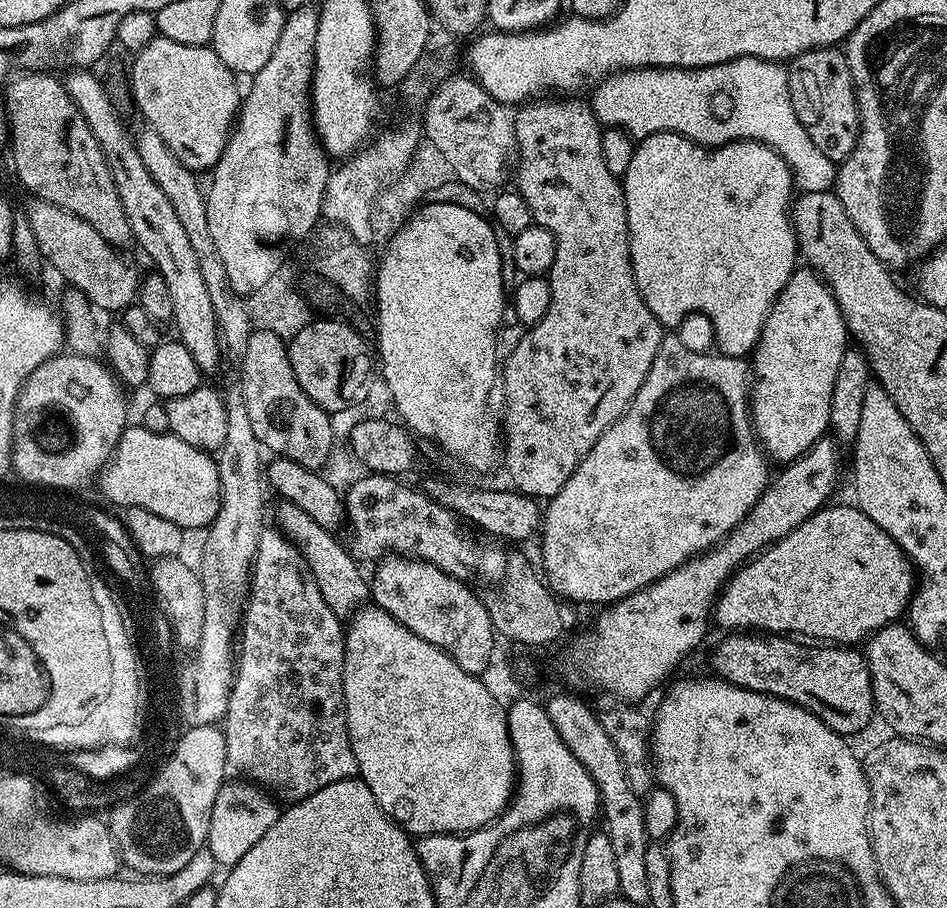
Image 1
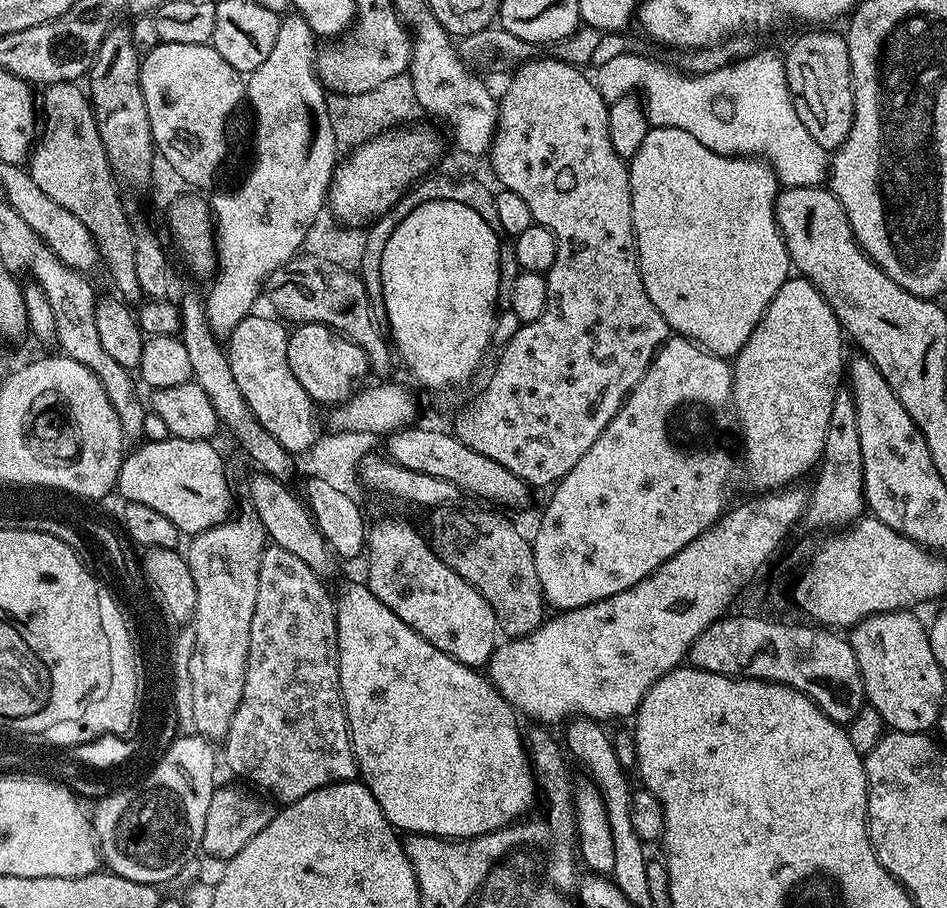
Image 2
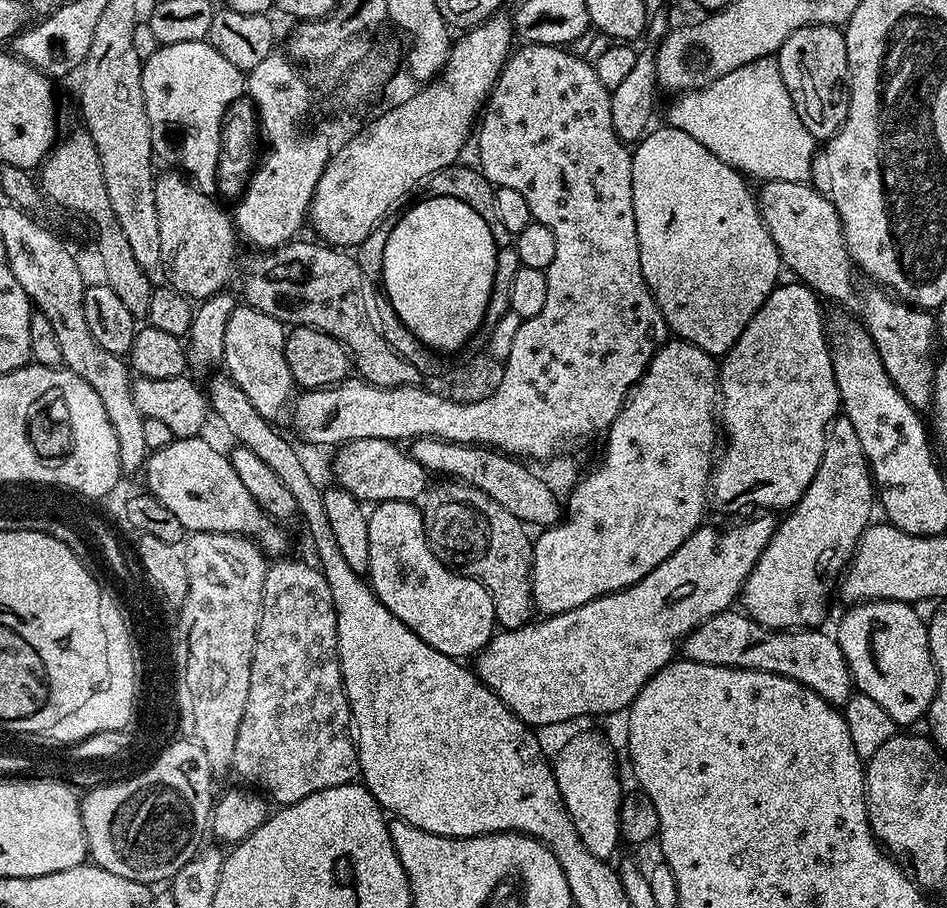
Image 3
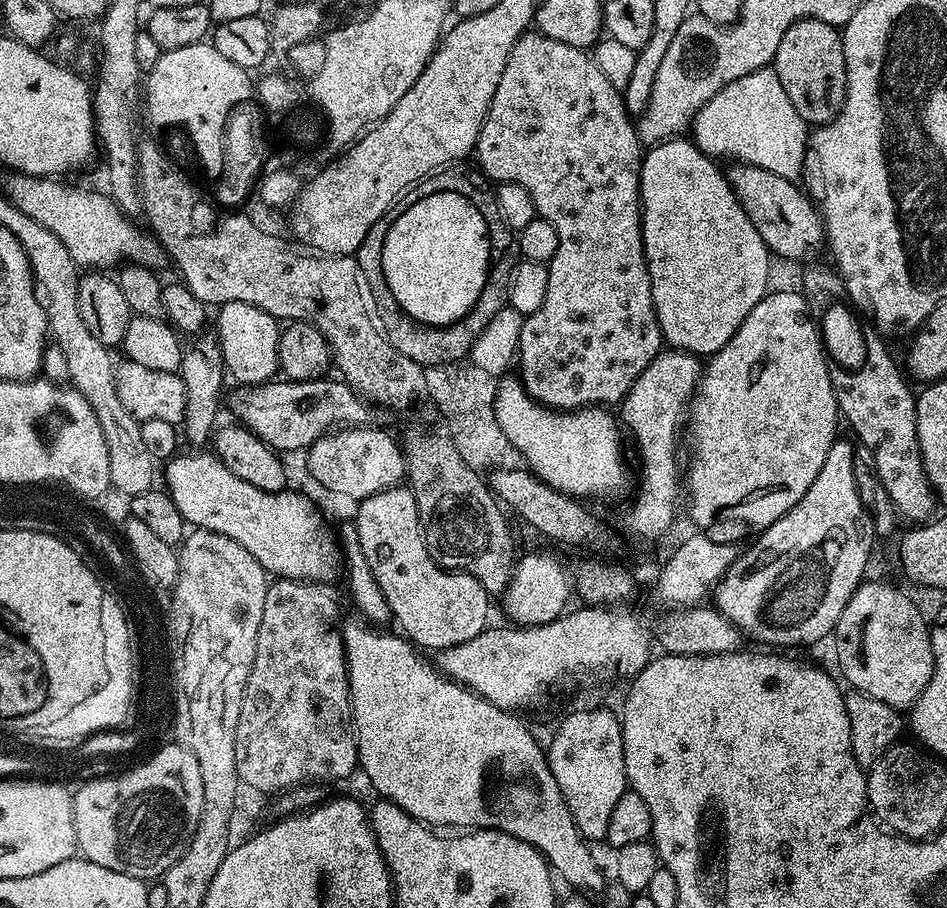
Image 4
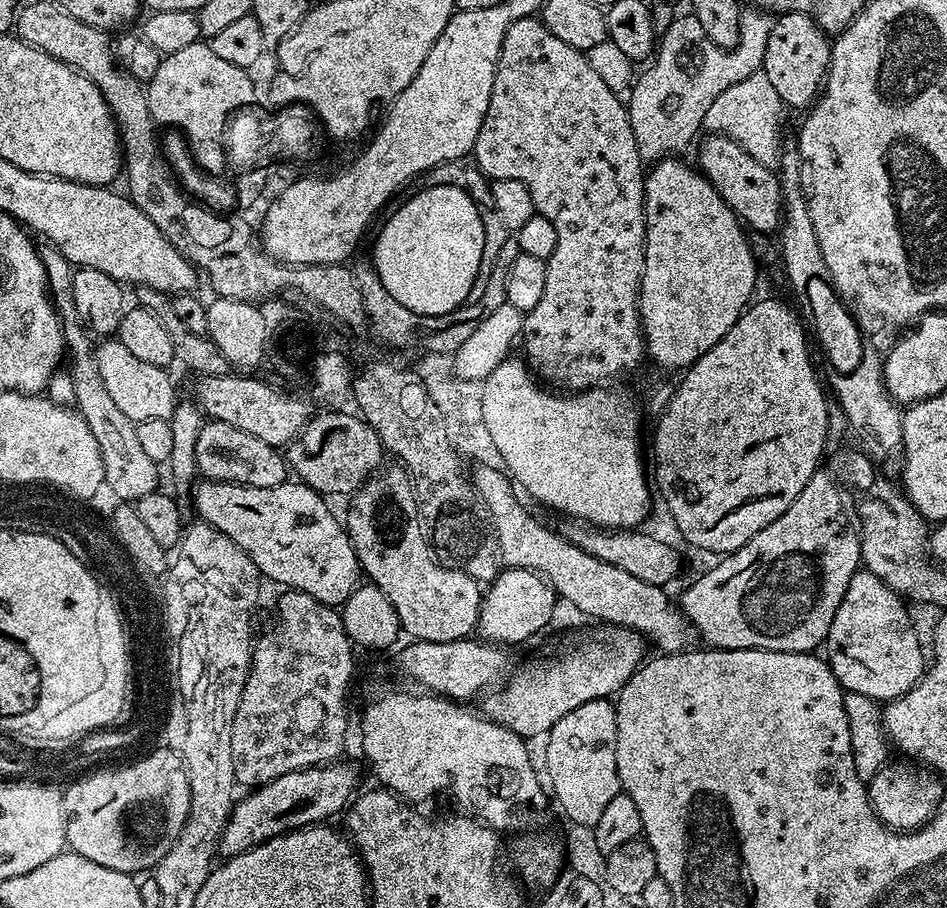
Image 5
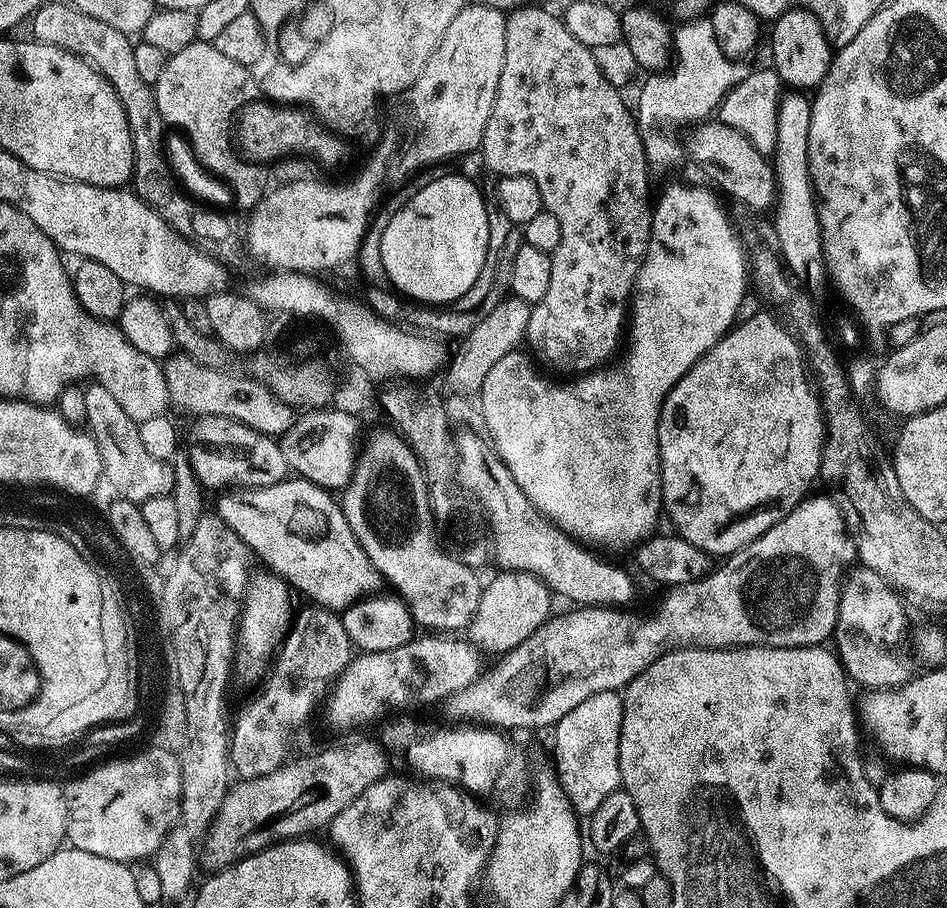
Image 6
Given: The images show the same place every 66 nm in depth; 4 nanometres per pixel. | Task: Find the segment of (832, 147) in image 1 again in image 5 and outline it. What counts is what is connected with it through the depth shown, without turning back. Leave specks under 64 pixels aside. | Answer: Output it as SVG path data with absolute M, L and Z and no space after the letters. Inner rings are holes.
M785 12L777 15L775 20L776 25L766 34L762 71L770 78L770 82L774 82L774 90L778 90L785 105L807 109L821 95L828 78L828 68L832 65L830 37L817 26L816 19L806 12Z

